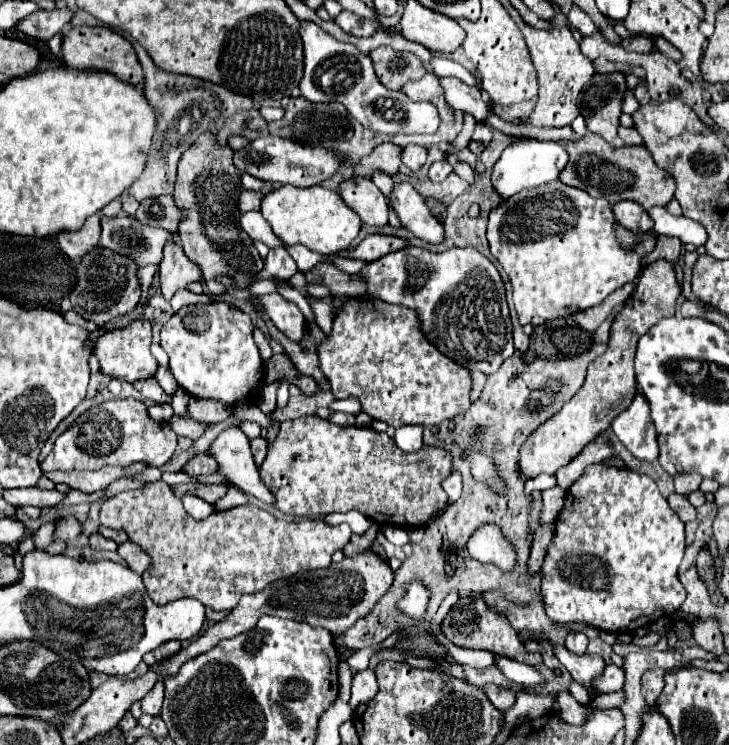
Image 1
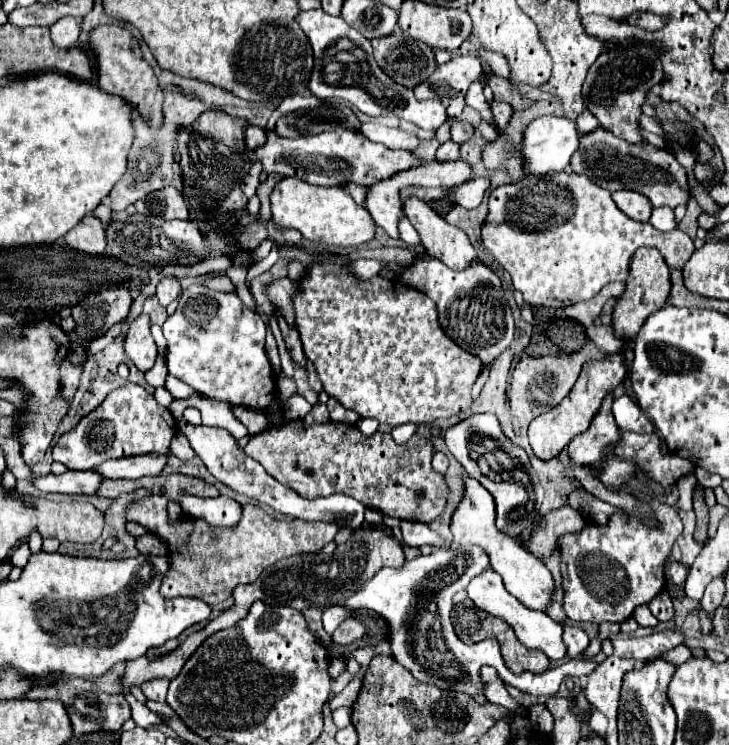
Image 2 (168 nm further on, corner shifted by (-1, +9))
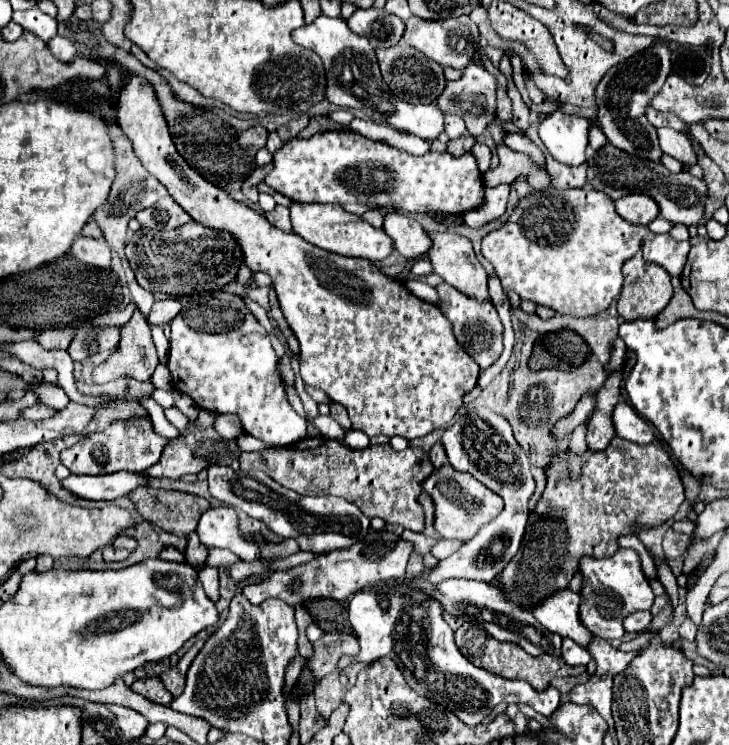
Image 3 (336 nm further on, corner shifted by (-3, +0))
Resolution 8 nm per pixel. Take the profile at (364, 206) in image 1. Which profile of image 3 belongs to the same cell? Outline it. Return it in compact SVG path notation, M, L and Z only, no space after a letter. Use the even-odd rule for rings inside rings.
M390 212L384 218L384 232L394 240L396 250L406 258L424 258L428 256L432 248L430 236L424 232L424 228L410 216Z

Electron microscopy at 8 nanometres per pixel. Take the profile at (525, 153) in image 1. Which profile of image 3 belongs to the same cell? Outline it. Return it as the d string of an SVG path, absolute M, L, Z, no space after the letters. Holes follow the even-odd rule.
M554 112L550 116L544 118L544 122L540 124L540 138L546 144L548 152L562 164L568 166L578 166L586 160L584 152L588 146L588 132L590 132L590 120L582 118L582 116L574 116L574 114L562 114L562 112Z

